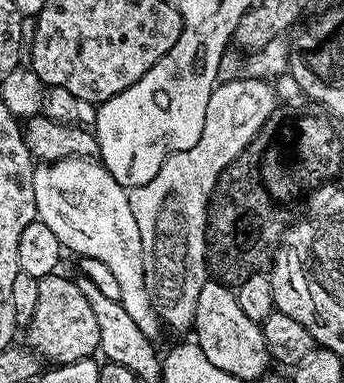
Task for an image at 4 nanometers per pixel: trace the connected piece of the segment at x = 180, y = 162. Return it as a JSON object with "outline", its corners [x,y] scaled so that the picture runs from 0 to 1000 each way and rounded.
{"outline":[[[698,198],[640,211],[608,251],[608,272],[584,290],[584,366],[561,376],[561,386],[497,402],[480,418],[474,444],[433,470],[433,480],[378,488],[369,520],[375,543],[387,543],[387,564],[398,574],[398,606],[410,606],[410,658],[422,689],[422,752],[433,783],[451,807],[465,843],[497,862],[552,864],[567,849],[567,807],[573,773],[584,773],[584,752],[608,734],[602,695],[602,640],[608,619],[599,590],[602,499],[634,480],[648,446],[683,428],[703,397],[753,339],[802,295],[805,258],[799,230],[785,211],[759,204]]]}

